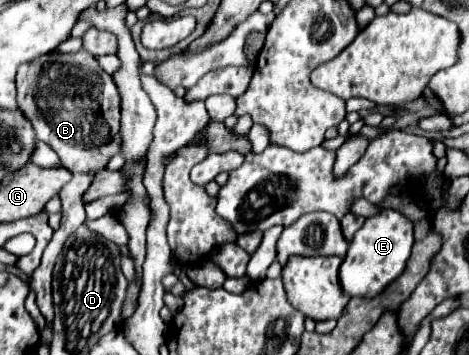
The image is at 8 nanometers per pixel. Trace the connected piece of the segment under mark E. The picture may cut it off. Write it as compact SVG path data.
M383 209L381 213L367 217L363 227L349 243L347 257L341 265L341 285L349 297L375 297L391 281L395 281L411 255L413 247L413 223L395 209Z

